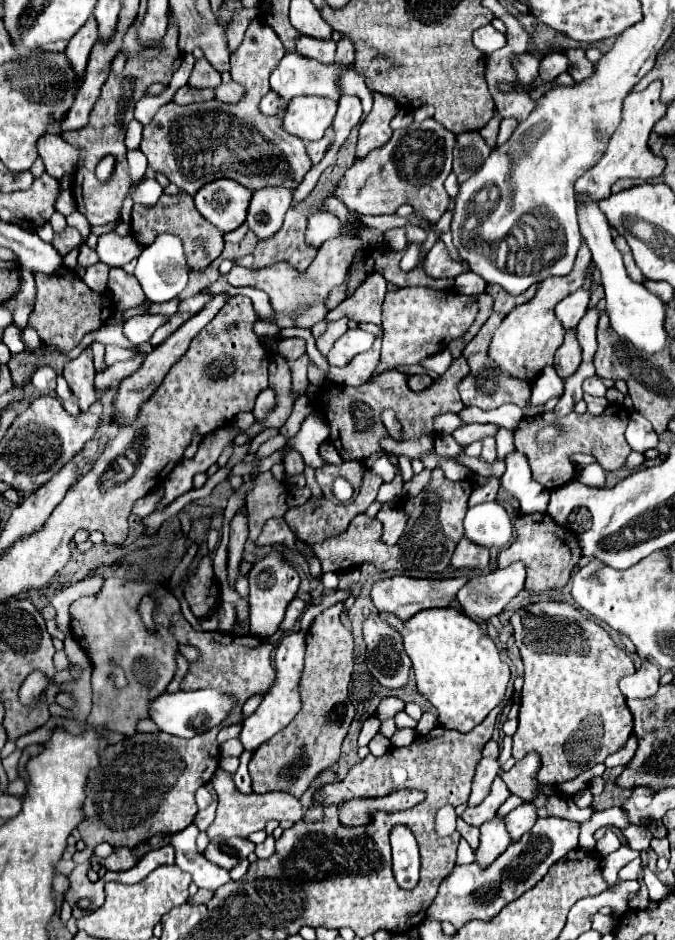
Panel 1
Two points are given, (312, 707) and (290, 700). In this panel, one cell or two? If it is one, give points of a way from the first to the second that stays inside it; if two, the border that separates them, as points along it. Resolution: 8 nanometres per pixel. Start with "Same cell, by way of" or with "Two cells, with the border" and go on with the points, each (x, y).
Two cells, with the border (260, 746), (263, 742), (277, 734), (282, 727), (289, 725), (291, 720), (301, 711), (303, 694), (299, 690), (299, 686), (304, 670), (306, 648)

